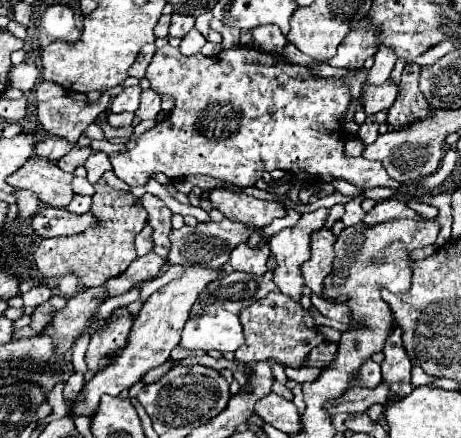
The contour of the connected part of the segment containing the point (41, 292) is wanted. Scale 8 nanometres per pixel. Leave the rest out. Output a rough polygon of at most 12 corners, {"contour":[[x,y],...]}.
{"contour":[[36,285],[22,295],[24,305],[36,307],[52,297],[46,285]]}

